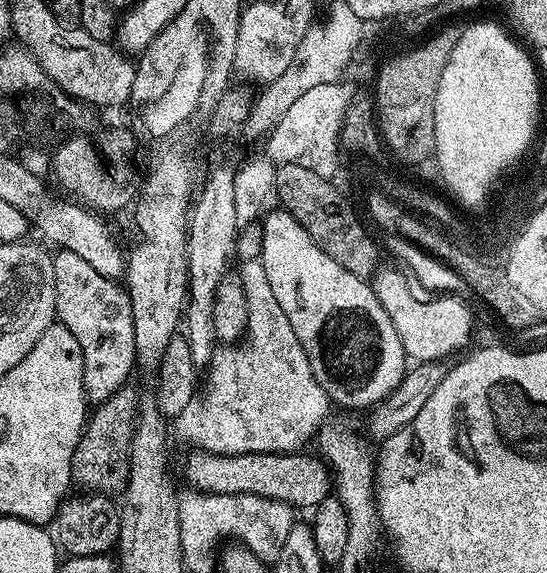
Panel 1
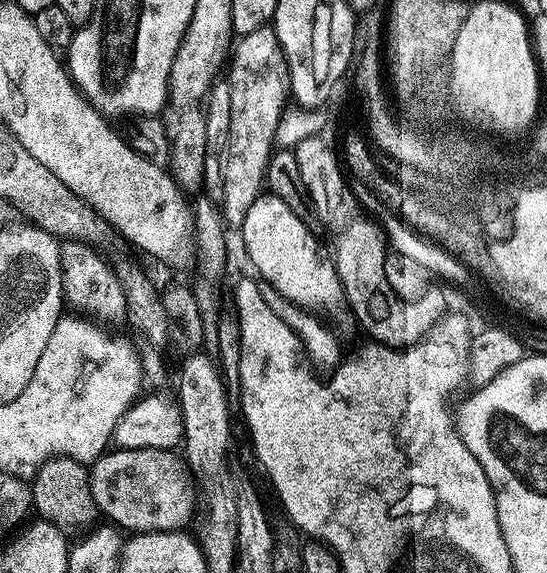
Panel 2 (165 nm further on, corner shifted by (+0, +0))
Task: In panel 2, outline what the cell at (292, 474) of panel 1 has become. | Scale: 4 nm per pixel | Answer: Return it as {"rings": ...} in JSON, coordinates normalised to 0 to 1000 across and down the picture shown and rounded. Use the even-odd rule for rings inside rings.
{"rings":[[[305,782],[192,787],[188,796],[168,805],[161,834],[177,888],[188,899],[192,894],[214,923],[234,932],[342,923],[362,887],[362,853],[342,810],[322,792]]]}

